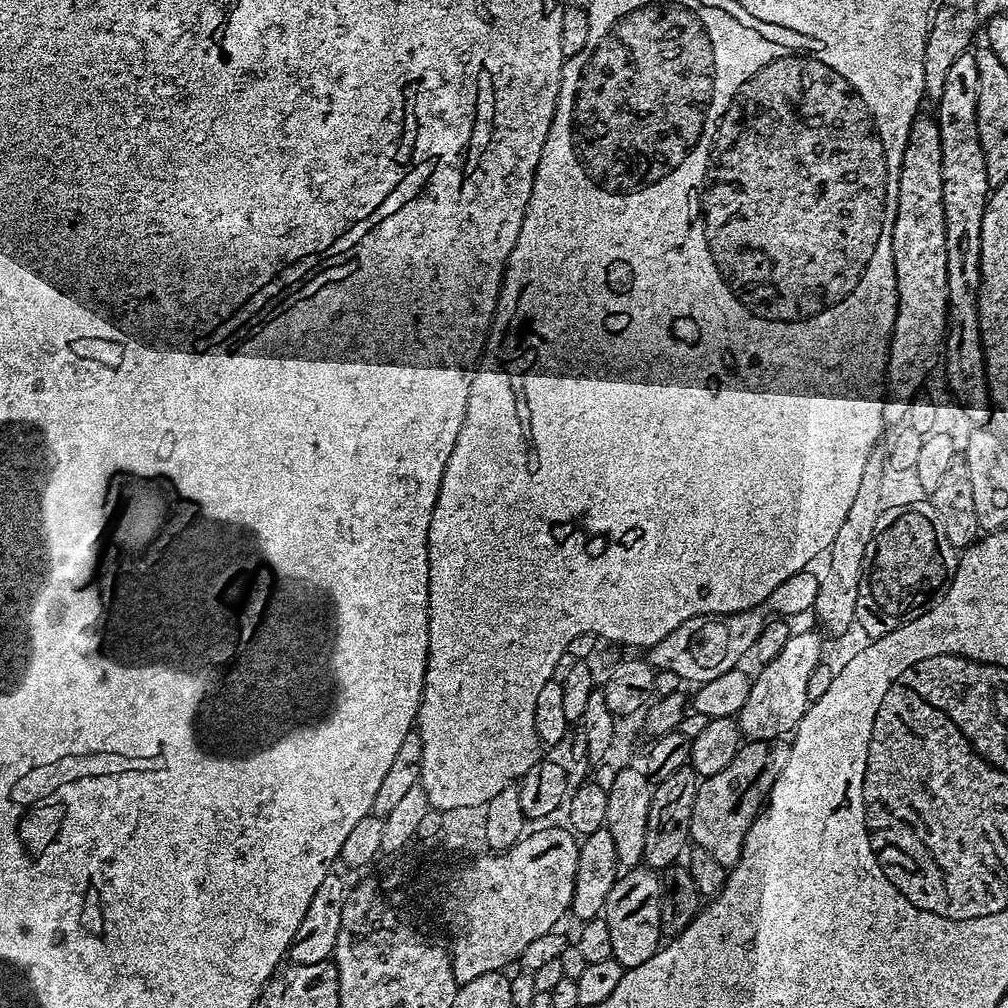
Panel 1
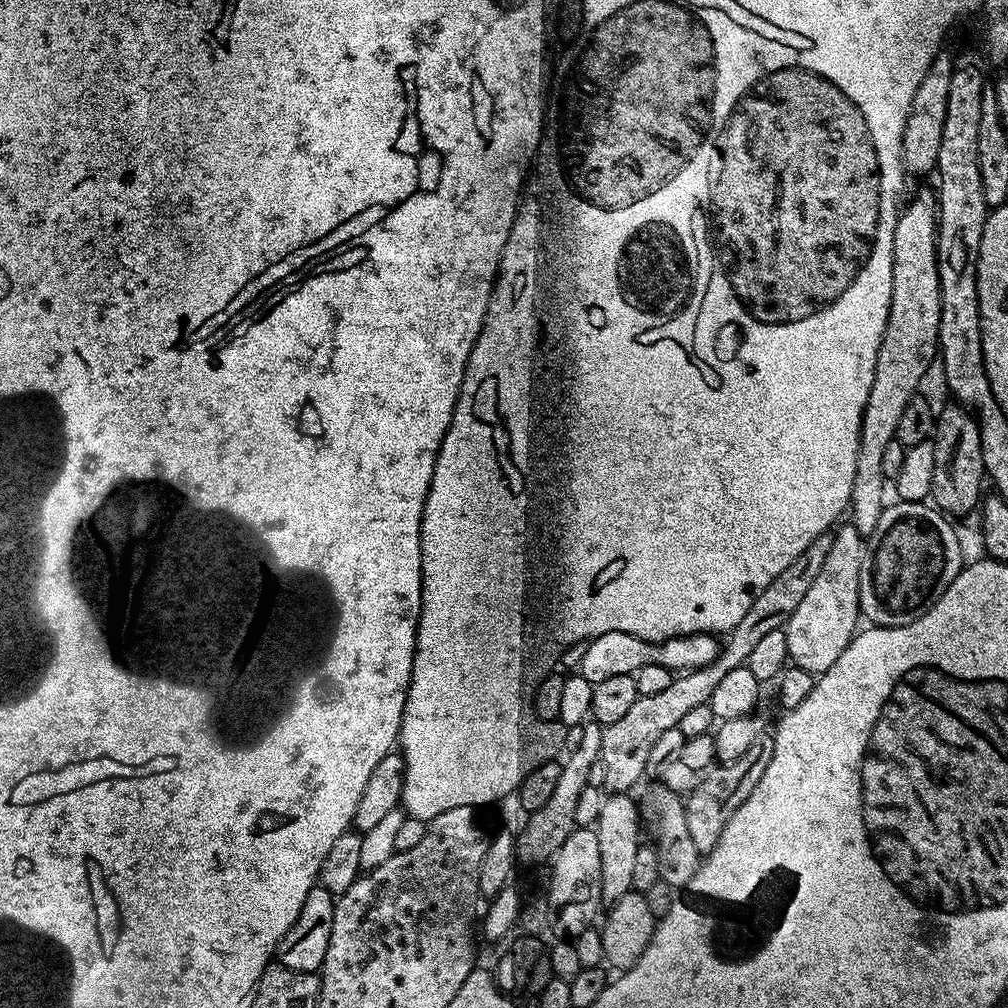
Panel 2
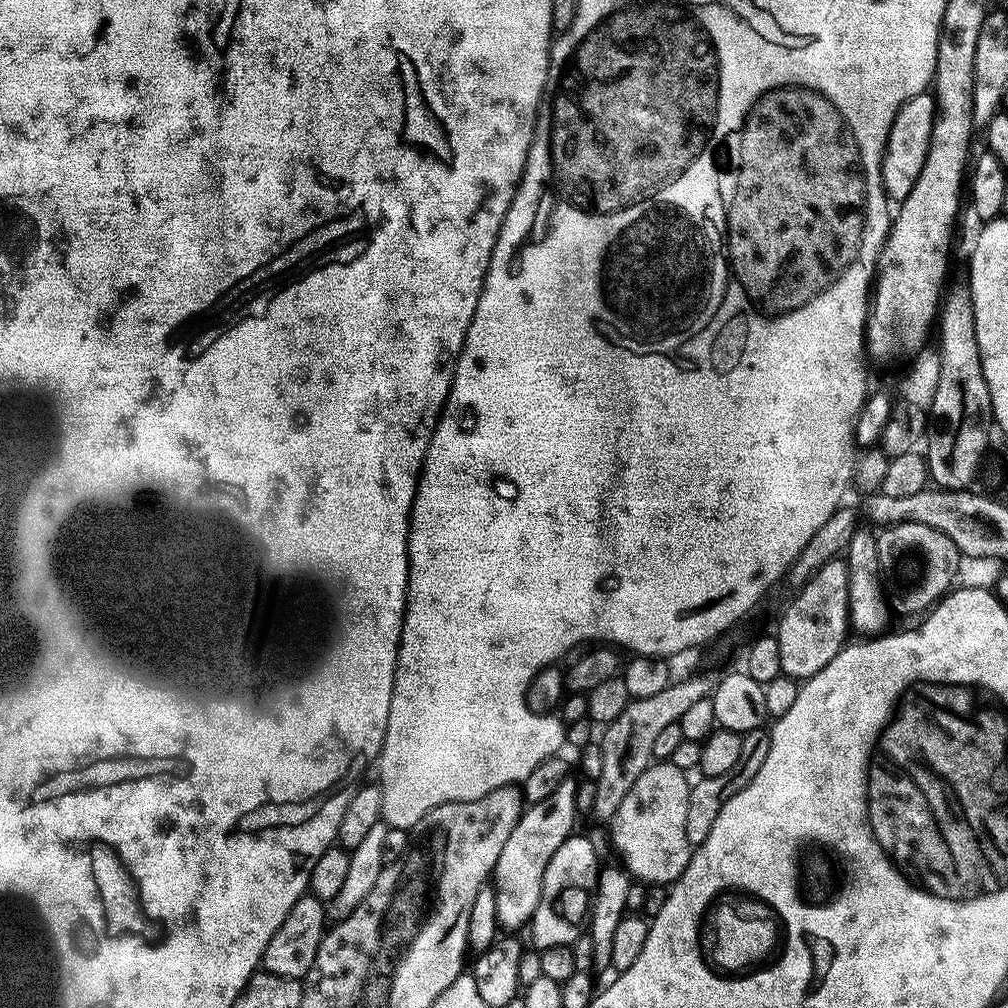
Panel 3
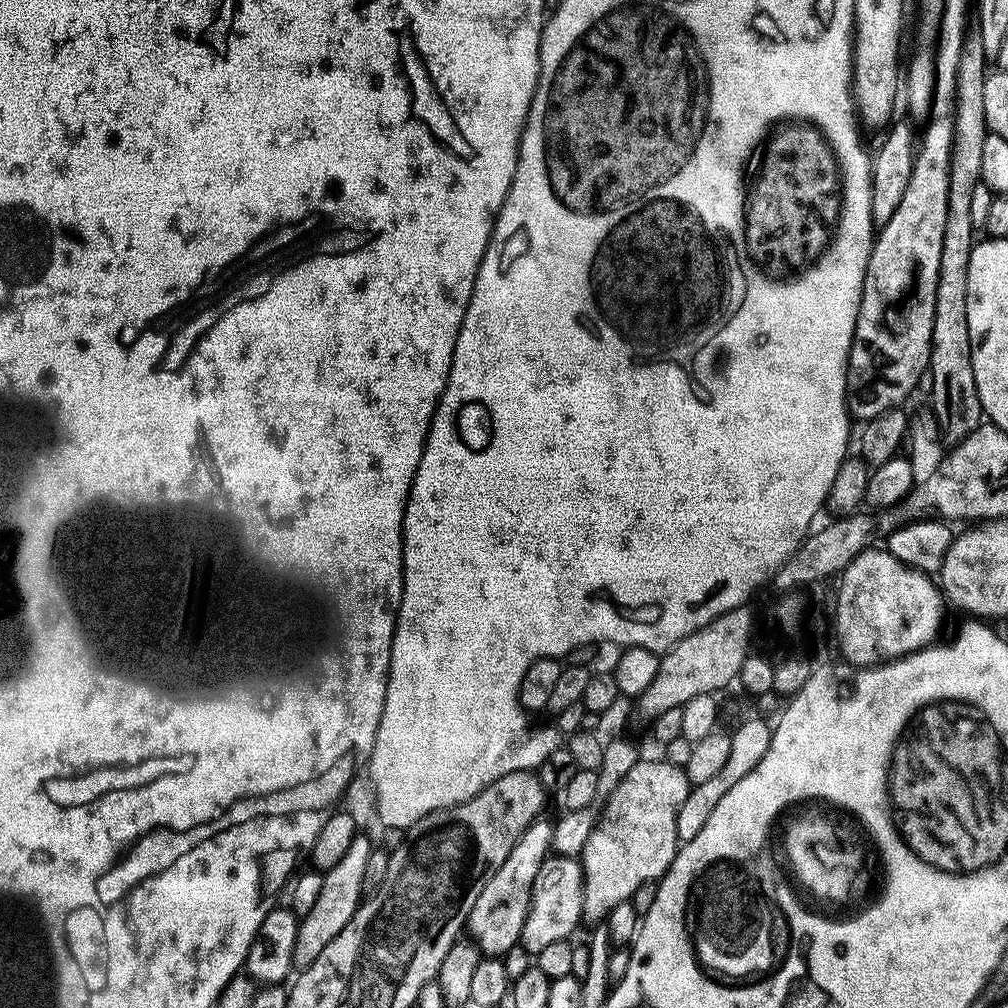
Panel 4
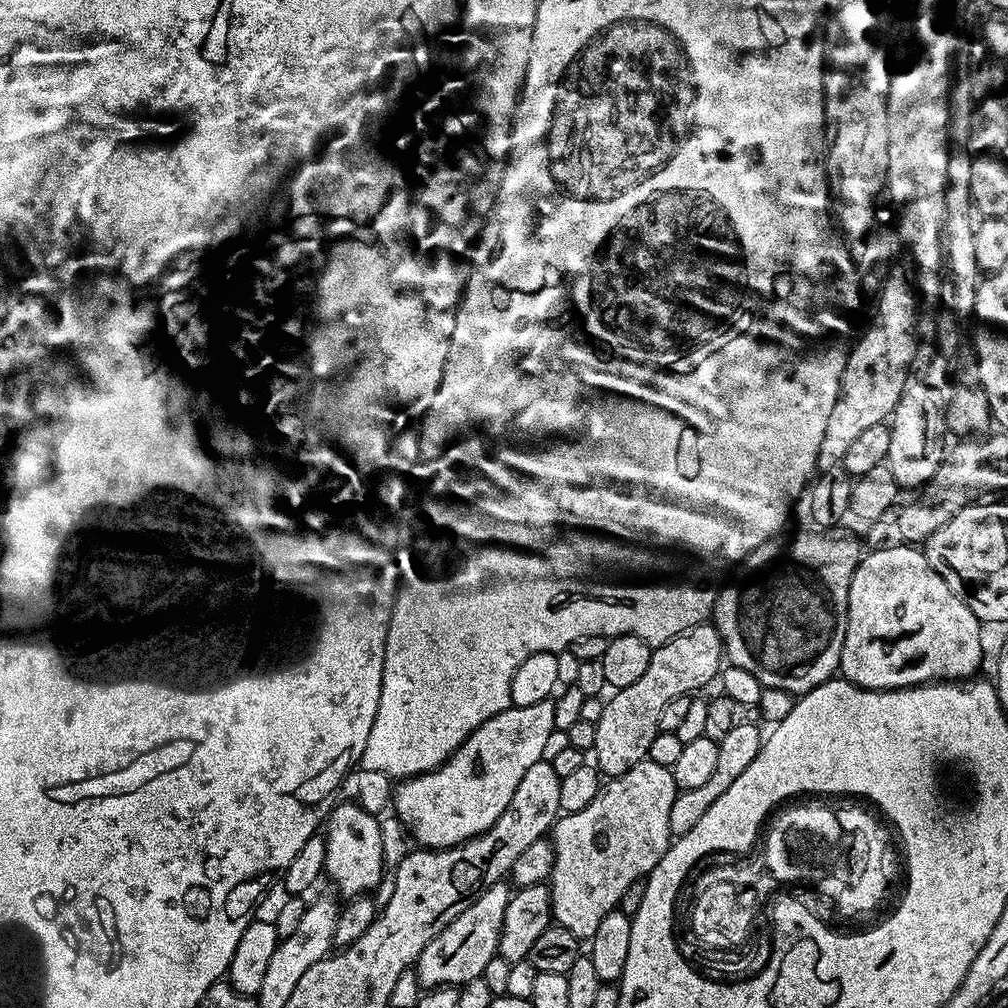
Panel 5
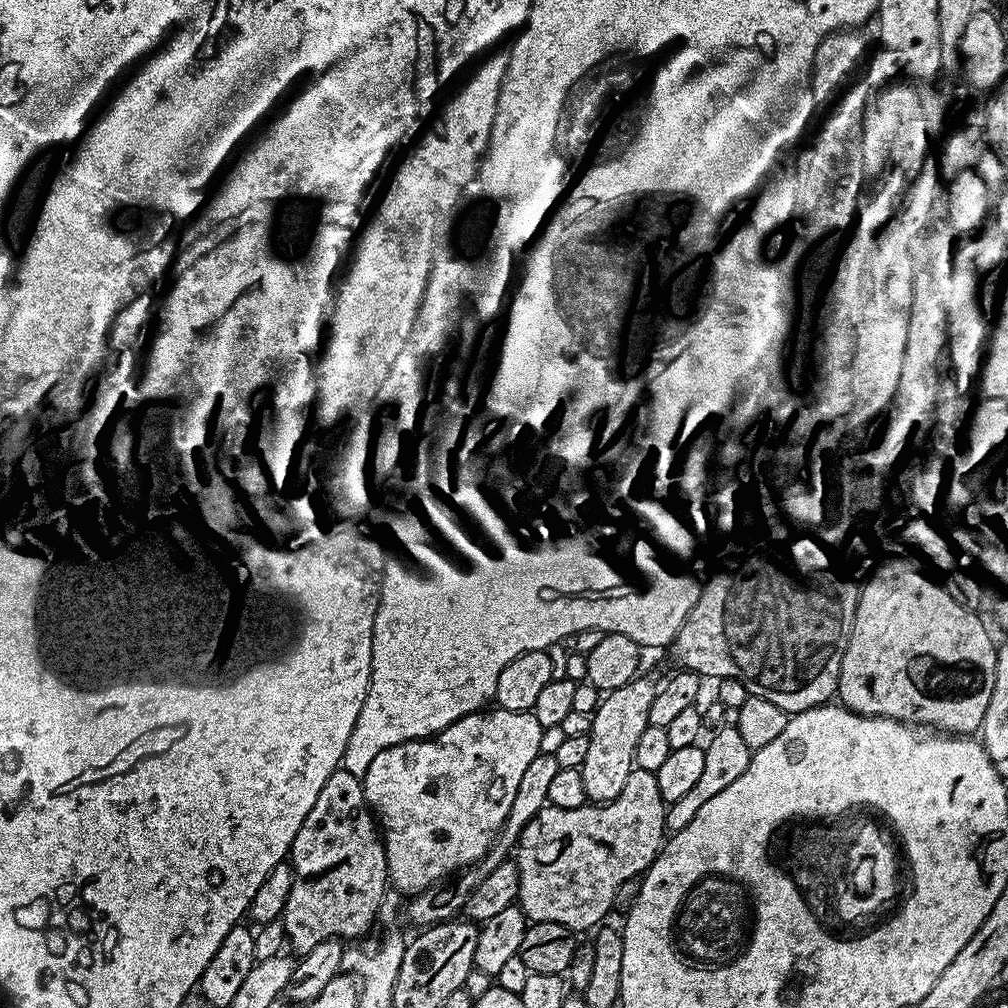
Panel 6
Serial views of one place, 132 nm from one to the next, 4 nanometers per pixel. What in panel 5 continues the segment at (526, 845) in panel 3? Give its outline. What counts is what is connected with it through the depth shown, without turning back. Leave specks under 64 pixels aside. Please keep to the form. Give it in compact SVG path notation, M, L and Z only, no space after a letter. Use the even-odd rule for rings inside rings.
M507 883L490 886L471 906L462 910L462 914L458 914L458 918L454 918L454 922L450 922L450 926L446 926L446 930L442 930L442 934L434 938L434 942L430 942L422 950L414 965L416 980L421 989L459 986L483 977L486 962L498 955L502 918L509 895L510 888Z

